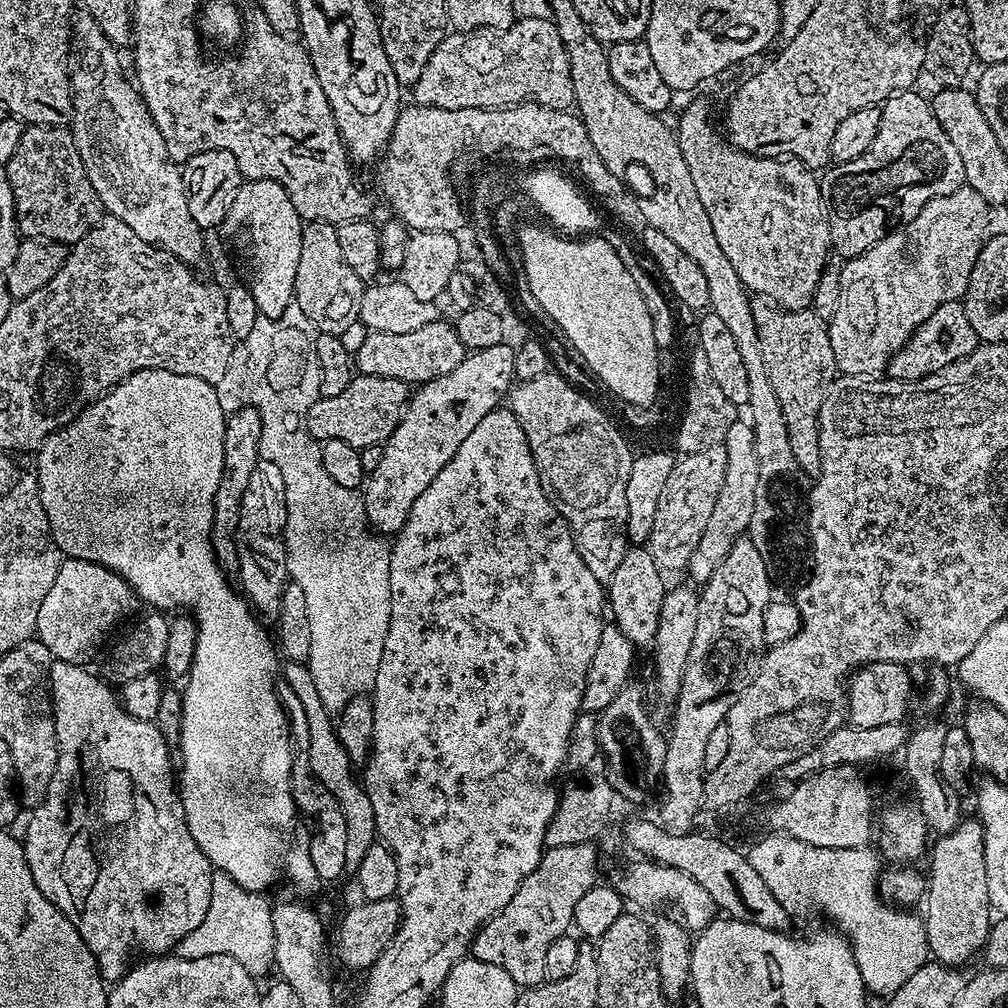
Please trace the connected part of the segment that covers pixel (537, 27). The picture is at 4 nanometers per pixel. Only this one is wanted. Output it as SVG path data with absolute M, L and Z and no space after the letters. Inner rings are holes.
M542 18L517 19L511 26L503 30L494 28L479 28L473 32L453 31L445 35L444 41L430 54L430 62L426 62L426 70L422 70L422 78L411 89L411 99L418 104L434 106L442 110L462 110L463 108L514 108L517 104L541 104L547 108L567 109L574 101L574 86L572 85L572 74L568 55L564 49L562 38L558 38L558 30L551 19L543 20Z

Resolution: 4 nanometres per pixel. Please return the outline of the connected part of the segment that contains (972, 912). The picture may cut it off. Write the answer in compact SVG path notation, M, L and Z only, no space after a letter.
M961 819L953 832L945 832L931 845L932 865L926 871L926 903L922 919L931 959L938 964L964 966L972 955L983 949L988 932L994 923L994 909L990 902L990 890L986 886L986 854L984 853L984 828L979 819Z

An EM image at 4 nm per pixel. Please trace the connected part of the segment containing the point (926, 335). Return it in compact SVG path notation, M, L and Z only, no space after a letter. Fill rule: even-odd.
M951 300L938 308L912 335L908 345L889 362L886 372L894 380L922 380L942 369L964 360L978 347L974 326L966 318L966 310L960 300Z

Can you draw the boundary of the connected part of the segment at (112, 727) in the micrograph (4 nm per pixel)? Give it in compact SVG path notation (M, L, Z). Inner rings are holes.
M61 660L52 662L48 683L52 690L52 717L56 727L58 762L54 766L50 786L46 790L46 798L38 807L31 809L29 816L32 817L28 820L28 829L25 830L24 836L22 835L22 843L30 874L34 874L34 886L38 886L38 890L46 894L48 901L59 912L66 914L66 918L70 918L74 930L82 934L82 942L86 942L90 954L94 954L101 978L105 982L115 982L122 979L137 958L155 958L171 953L176 945L182 942L182 938L186 938L194 930L198 930L198 926L202 926L202 918L206 918L206 910L210 910L210 886L214 869L206 854L202 854L198 842L194 842L190 834L170 754L155 723L130 715L120 705L120 697L114 691L113 685L95 671L87 672L86 669L84 664L71 664Z

